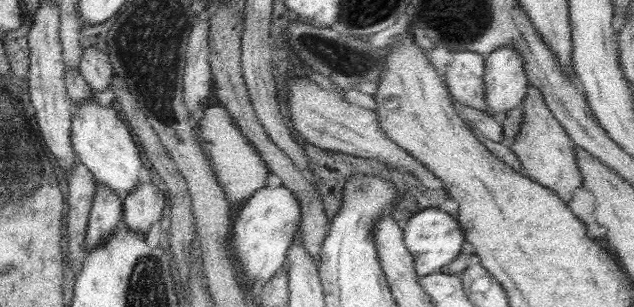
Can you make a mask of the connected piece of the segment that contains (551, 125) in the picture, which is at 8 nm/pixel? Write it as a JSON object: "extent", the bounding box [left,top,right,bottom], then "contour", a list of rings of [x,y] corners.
{"extent":[473,82,582,204],"contour":[[[529,82],[526,87],[525,96],[520,104],[522,121],[518,133],[509,147],[493,143],[483,138],[478,132],[473,131],[473,134],[485,150],[495,155],[511,170],[517,171],[537,184],[552,190],[566,204],[571,198],[572,192],[582,183],[582,176],[575,155],[573,155],[574,145],[570,142],[567,134],[564,134],[564,128],[545,106],[539,90],[531,86]]]}

